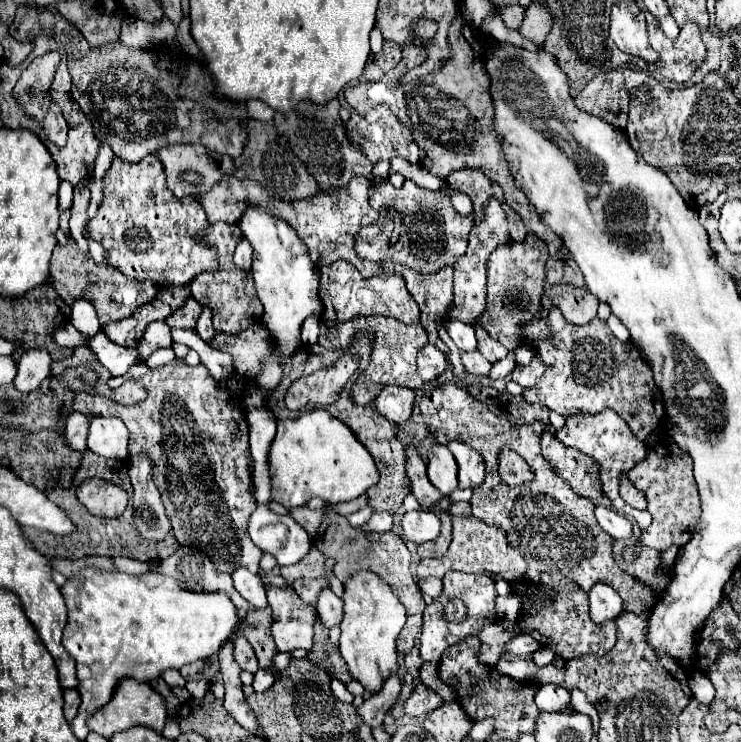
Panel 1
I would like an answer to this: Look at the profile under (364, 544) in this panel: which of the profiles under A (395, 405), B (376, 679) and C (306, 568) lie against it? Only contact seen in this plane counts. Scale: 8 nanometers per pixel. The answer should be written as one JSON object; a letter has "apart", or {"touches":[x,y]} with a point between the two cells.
{"A":"apart","B":{"touches":[393,594]},"C":{"touches":[318,550]}}

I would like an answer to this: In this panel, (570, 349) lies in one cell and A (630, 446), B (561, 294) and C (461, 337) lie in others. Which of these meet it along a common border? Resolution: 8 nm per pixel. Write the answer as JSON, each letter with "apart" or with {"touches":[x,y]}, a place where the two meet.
{"A":{"touches":[600,412]},"B":{"touches":[568,320]},"C":"apart"}

